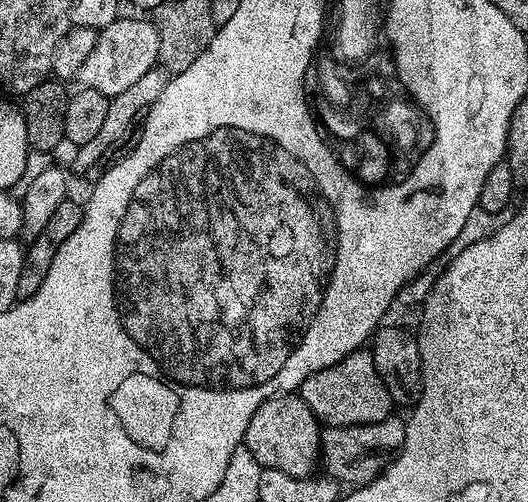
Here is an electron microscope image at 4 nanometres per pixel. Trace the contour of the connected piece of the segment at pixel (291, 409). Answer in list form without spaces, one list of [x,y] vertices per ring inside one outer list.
[[[280,394],[264,400],[261,406],[249,418],[249,426],[243,435],[243,444],[257,458],[257,462],[265,468],[281,470],[294,476],[310,476],[320,463],[319,438],[320,421],[315,419],[309,406],[303,404],[298,394]]]

